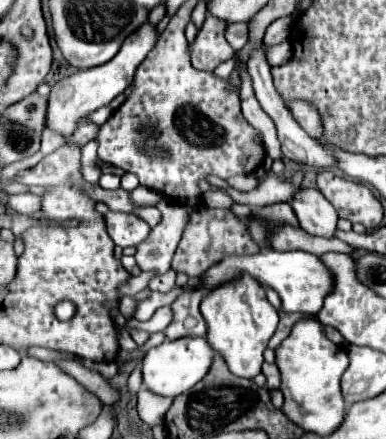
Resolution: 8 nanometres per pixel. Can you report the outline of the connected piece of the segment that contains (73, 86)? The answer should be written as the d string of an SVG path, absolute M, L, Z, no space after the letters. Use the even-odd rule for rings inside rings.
M147 19L141 27L137 27L123 41L119 53L111 61L107 61L101 67L79 71L75 75L65 77L59 83L55 83L53 89L51 89L51 95L49 95L49 121L47 121L47 127L55 129L63 137L69 137L69 133L75 131L75 125L77 125L77 121L81 117L85 117L87 113L91 113L91 111L95 111L95 109L99 109L99 107L103 107L107 103L111 103L117 95L121 95L133 83L137 67L149 55L149 51L157 43L157 39L159 39L157 27Z

